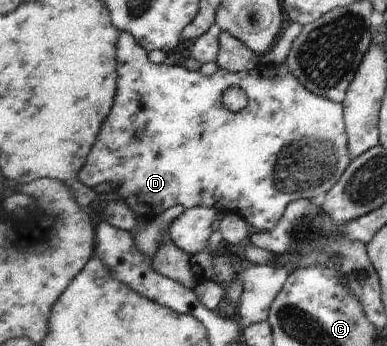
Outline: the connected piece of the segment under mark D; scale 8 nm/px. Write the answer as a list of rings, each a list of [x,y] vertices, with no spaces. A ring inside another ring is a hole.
[[[120,33],[115,44],[115,60],[117,60],[117,90],[115,94],[113,110],[108,114],[107,120],[101,125],[101,132],[97,136],[97,142],[81,168],[79,180],[85,186],[95,188],[99,184],[114,183],[113,192],[118,192],[121,198],[116,201],[125,203],[128,208],[142,220],[151,220],[157,215],[163,214],[174,206],[183,206],[190,209],[195,207],[214,208],[224,213],[235,213],[245,220],[247,226],[253,226],[257,230],[269,231],[277,226],[281,216],[291,202],[296,200],[311,200],[319,194],[327,194],[334,184],[337,184],[341,174],[345,172],[347,165],[351,162],[349,158],[349,148],[347,148],[347,132],[345,128],[344,112],[342,103],[317,96],[307,90],[282,63],[276,67],[266,68],[263,64],[257,65],[253,70],[241,71],[237,74],[227,72],[223,68],[213,74],[213,76],[203,76],[200,71],[189,72],[180,66],[167,66],[163,64],[153,64],[147,52],[129,33]],[[227,88],[241,88],[247,96],[247,106],[238,113],[229,112],[223,106],[223,92]]]

